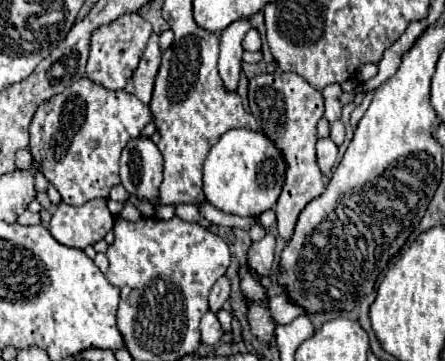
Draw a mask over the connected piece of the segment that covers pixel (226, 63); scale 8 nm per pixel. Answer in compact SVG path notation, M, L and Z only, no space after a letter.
M235 20L219 36L219 42L221 42L219 74L221 74L227 90L237 90L239 72L241 72L241 56L243 56L241 42L249 28L251 28L251 20Z

